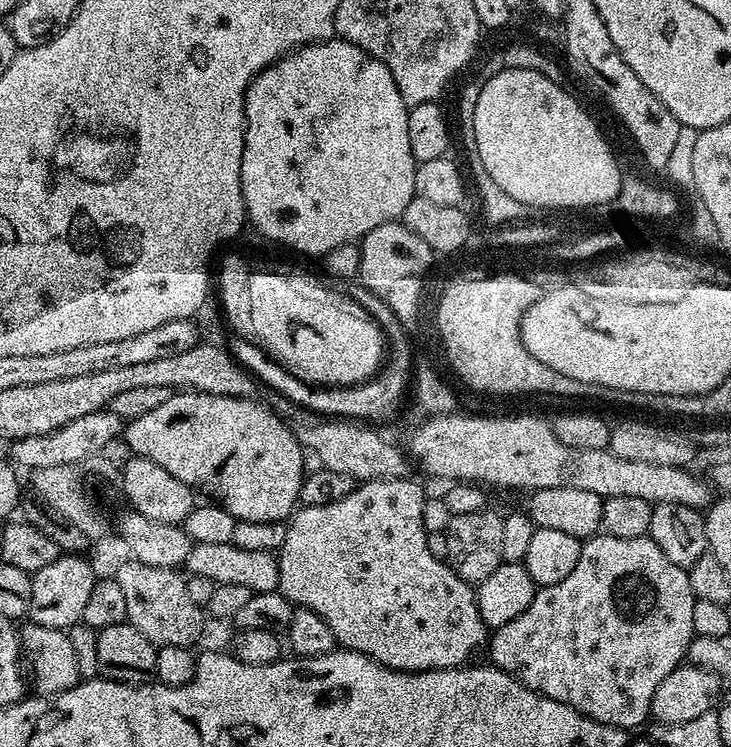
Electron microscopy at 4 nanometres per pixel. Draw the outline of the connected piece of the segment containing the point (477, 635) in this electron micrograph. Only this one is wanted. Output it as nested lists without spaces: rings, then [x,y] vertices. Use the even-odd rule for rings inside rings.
[[[412,478],[399,480],[366,480],[357,483],[356,488],[346,498],[338,498],[338,502],[330,502],[326,506],[301,507],[293,511],[287,521],[286,542],[282,542],[278,553],[278,578],[280,579],[279,592],[285,596],[294,606],[309,608],[330,626],[337,645],[341,649],[366,654],[374,662],[378,662],[387,668],[393,668],[396,672],[429,672],[439,668],[458,668],[469,663],[472,651],[483,645],[489,639],[490,629],[482,622],[482,614],[478,614],[478,602],[473,585],[468,581],[458,578],[454,570],[439,555],[432,553],[428,545],[430,533],[424,528],[422,522],[422,506],[426,499],[426,493],[412,481]]]

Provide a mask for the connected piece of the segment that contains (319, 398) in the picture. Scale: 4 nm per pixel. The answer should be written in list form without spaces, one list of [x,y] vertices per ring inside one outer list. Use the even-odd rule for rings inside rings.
[[[352,282],[347,285],[346,295],[353,300],[370,318],[376,321],[377,326],[384,334],[386,341],[386,355],[380,365],[380,369],[370,379],[364,380],[361,384],[351,384],[345,388],[330,388],[307,384],[294,374],[284,369],[283,364],[276,363],[259,343],[248,338],[236,338],[238,340],[230,344],[230,351],[241,365],[257,381],[265,380],[276,392],[281,392],[288,400],[309,408],[312,412],[321,412],[319,415],[324,418],[339,418],[353,422],[376,422],[372,420],[388,420],[404,404],[404,395],[409,395],[414,384],[414,355],[412,356],[412,344],[408,341],[410,332],[404,328],[398,320],[398,315],[388,305],[387,299],[381,293],[371,292],[359,282]]]

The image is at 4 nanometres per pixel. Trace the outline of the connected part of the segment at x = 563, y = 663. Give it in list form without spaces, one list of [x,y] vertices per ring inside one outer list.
[[[597,534],[589,536],[580,546],[580,557],[578,566],[562,578],[562,582],[554,582],[554,586],[545,588],[537,587],[534,598],[514,622],[506,622],[506,626],[495,629],[487,641],[488,656],[495,667],[500,668],[506,674],[510,674],[518,682],[522,682],[530,690],[539,692],[546,698],[554,698],[558,702],[568,704],[574,710],[578,710],[582,715],[588,716],[592,720],[597,720],[603,724],[609,724],[615,728],[625,730],[636,730],[636,727],[647,725],[652,714],[652,703],[654,702],[654,690],[662,686],[662,678],[670,674],[676,668],[685,663],[688,655],[688,647],[692,637],[696,635],[694,630],[694,602],[696,595],[690,590],[690,578],[687,571],[680,568],[648,536],[642,538],[614,538],[607,534]]]

